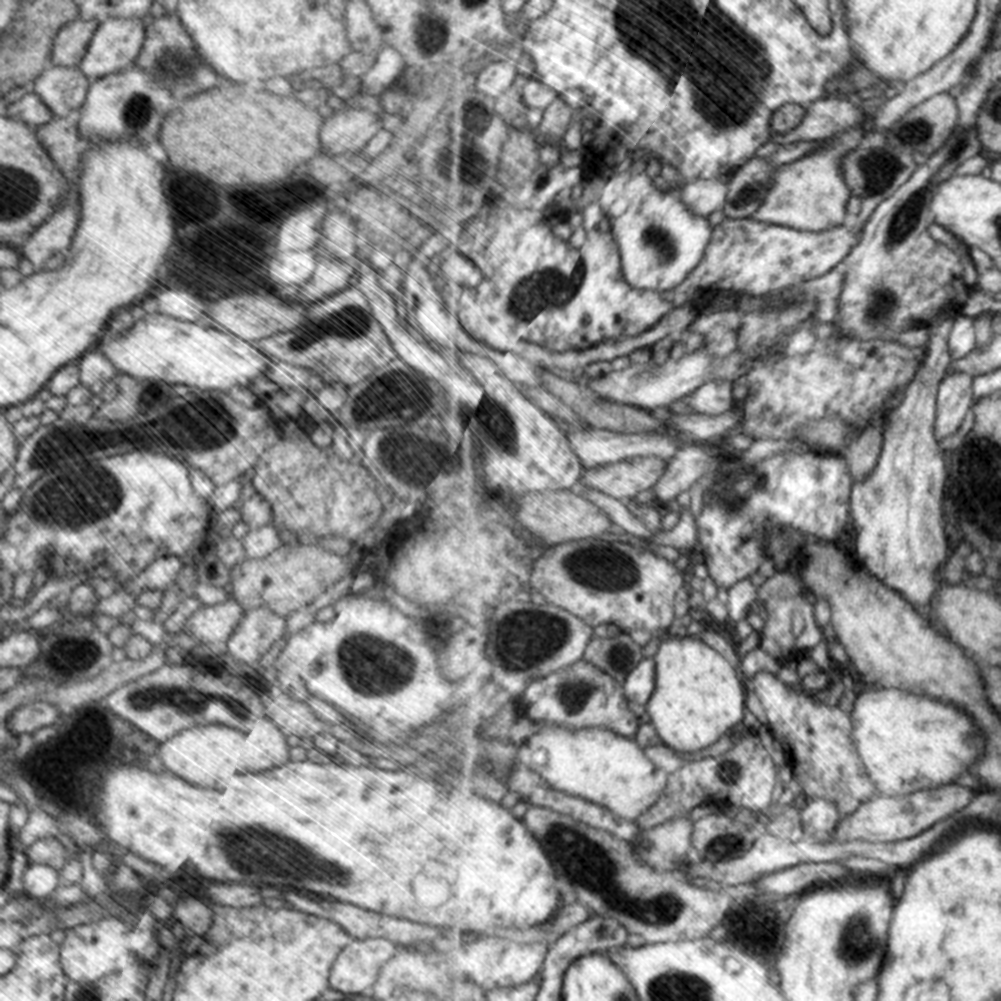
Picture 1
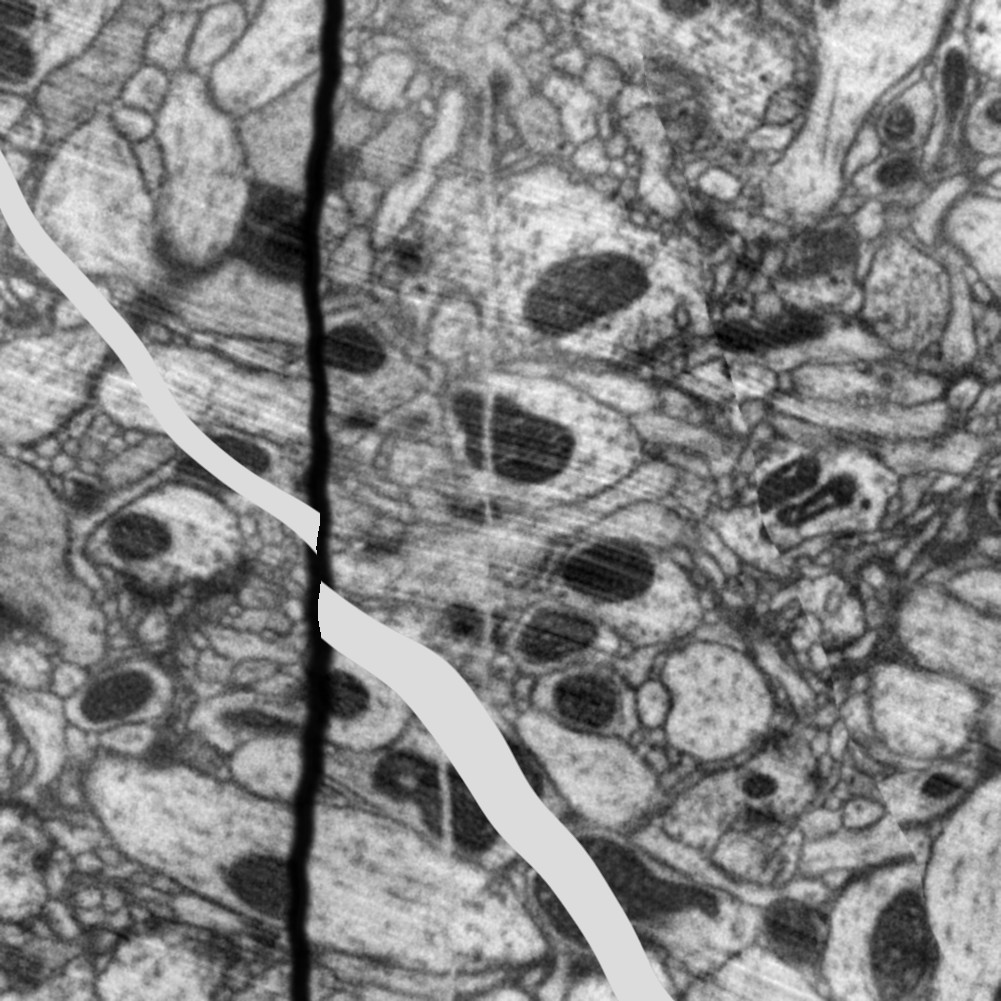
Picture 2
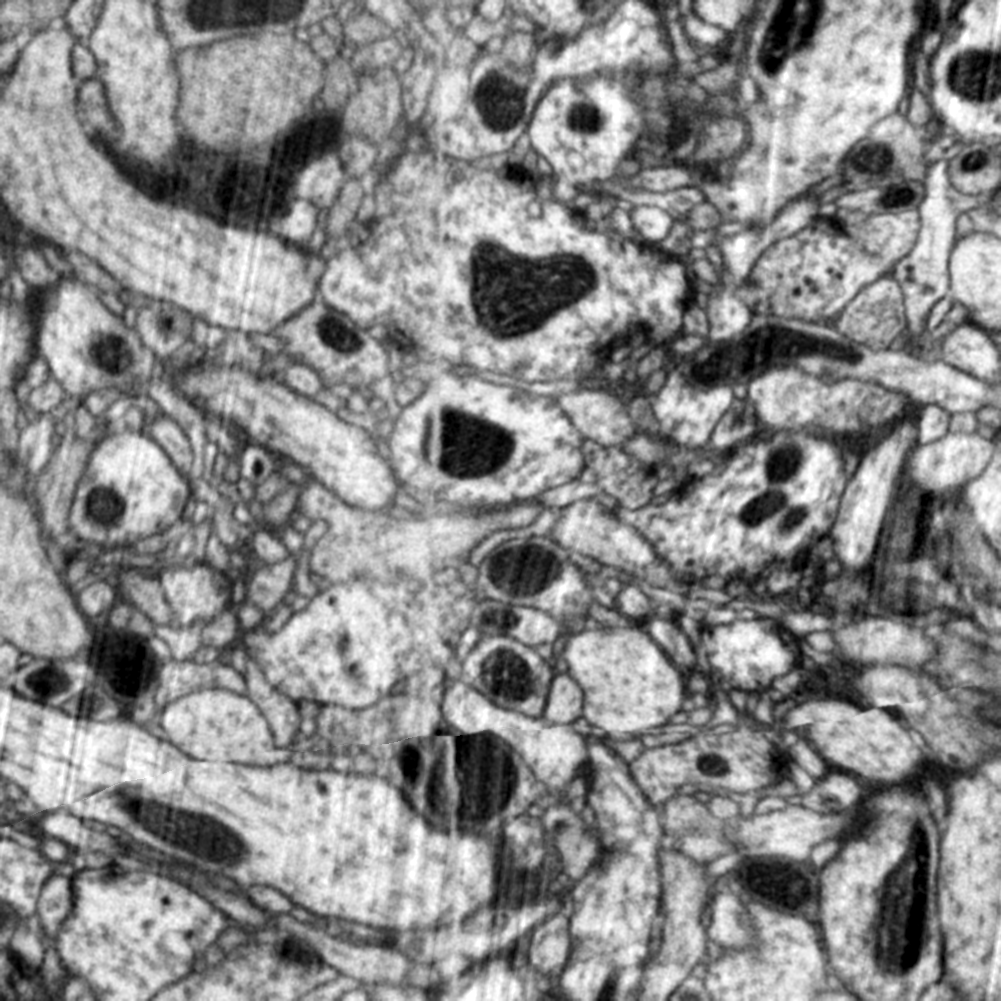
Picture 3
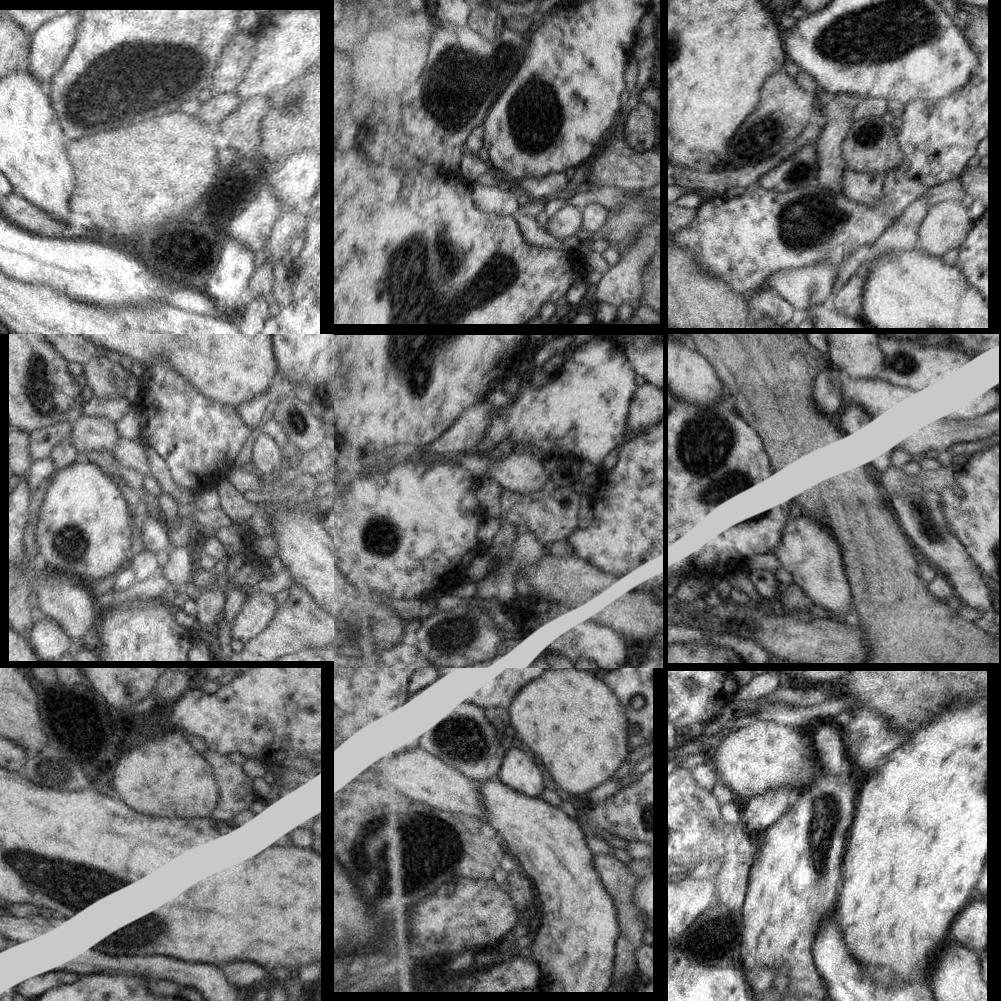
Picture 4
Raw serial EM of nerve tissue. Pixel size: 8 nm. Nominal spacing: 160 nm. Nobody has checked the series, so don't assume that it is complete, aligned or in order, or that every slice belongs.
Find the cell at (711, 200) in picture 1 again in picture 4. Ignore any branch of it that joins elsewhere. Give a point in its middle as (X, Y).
(569, 221)

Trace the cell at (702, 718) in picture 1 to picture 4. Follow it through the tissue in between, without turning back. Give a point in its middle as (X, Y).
(573, 722)

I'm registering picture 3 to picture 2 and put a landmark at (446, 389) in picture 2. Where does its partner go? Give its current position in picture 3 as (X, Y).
(401, 373)

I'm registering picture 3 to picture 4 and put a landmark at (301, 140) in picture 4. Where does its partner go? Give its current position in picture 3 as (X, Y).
(376, 102)

